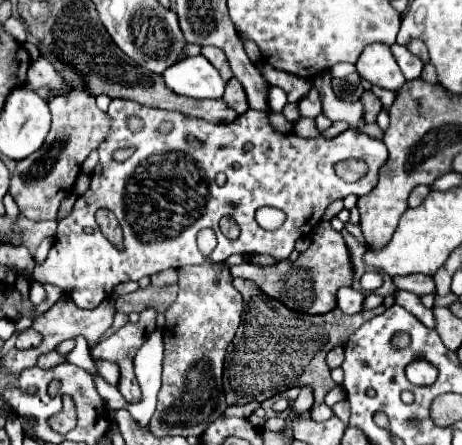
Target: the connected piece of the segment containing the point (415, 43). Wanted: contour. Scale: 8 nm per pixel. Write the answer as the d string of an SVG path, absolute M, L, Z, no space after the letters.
M413 39L413 41L409 41L409 43L407 43L407 49L409 49L411 53L415 53L415 55L417 55L425 65L427 65L429 55L427 55L427 47L425 47L425 43L423 43L423 41Z

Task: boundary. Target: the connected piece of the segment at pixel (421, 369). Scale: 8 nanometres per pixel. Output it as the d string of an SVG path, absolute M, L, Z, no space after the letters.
M413 361L407 367L407 379L413 385L431 385L437 379L437 369L427 361Z

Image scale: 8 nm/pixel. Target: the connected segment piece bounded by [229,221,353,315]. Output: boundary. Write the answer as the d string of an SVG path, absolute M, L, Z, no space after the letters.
M321 221L315 227L313 235L315 235L315 239L313 239L311 247L307 251L303 251L297 257L297 261L293 261L293 263L281 261L281 263L275 263L269 267L261 267L261 265L253 265L253 263L245 261L241 265L231 267L229 271L233 277L243 277L243 279L255 281L263 293L279 299L283 305L287 305L293 311L303 311L303 313L311 313L311 315L327 313L335 307L337 289L351 285L353 269L351 269L349 253L347 253L341 233L333 231L329 221Z

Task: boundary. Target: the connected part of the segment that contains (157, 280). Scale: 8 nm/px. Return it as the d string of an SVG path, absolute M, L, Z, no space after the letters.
M165 269L165 271L159 271L157 275L151 277L153 287L169 287L175 283L177 283L177 271L175 269Z

